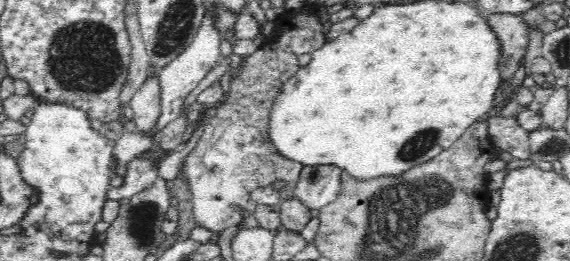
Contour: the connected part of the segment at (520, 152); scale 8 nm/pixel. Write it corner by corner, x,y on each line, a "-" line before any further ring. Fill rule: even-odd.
490,116
486,118
487,135
492,145
502,146
504,152
512,154
515,162
533,163
529,134
524,125
517,124
514,117

